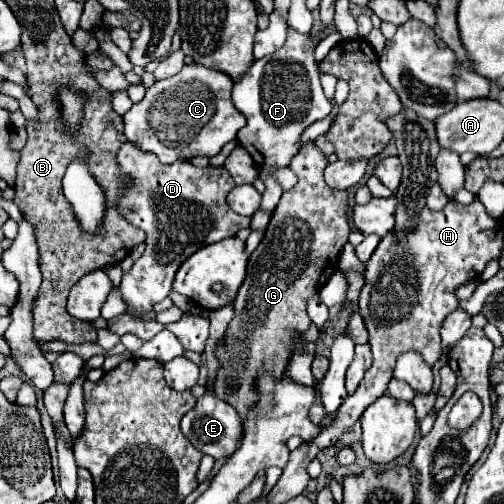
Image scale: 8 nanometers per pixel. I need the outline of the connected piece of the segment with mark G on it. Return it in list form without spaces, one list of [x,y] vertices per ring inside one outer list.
[[[307,141],[301,149],[301,153],[293,159],[291,169],[297,173],[299,183],[285,191],[279,205],[275,207],[269,227],[265,231],[265,237],[261,245],[251,253],[251,261],[247,267],[247,281],[243,281],[237,297],[235,297],[235,315],[231,323],[227,325],[223,341],[215,349],[215,357],[221,363],[221,369],[217,371],[213,379],[213,393],[237,409],[241,421],[245,423],[247,413],[251,407],[257,405],[259,393],[257,393],[257,381],[263,373],[269,373],[275,381],[283,377],[283,371],[289,363],[289,347],[291,341],[295,341],[297,335],[305,333],[311,327],[311,319],[307,315],[307,299],[317,295],[319,289],[327,283],[331,273],[339,267],[339,253],[343,245],[349,239],[351,227],[347,218],[347,190],[334,190],[325,185],[323,172],[329,165],[327,155],[315,145],[315,141]]]

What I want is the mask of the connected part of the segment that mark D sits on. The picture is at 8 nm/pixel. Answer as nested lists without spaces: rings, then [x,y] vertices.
[[[125,143],[117,153],[117,165],[125,179],[125,189],[117,201],[117,209],[127,223],[145,231],[145,253],[133,263],[131,271],[123,273],[119,285],[131,313],[149,315],[153,305],[163,301],[181,263],[205,245],[235,237],[239,229],[249,227],[249,217],[233,213],[225,201],[235,181],[225,167],[193,167],[189,161],[163,165],[151,153],[139,153],[135,145]]]

